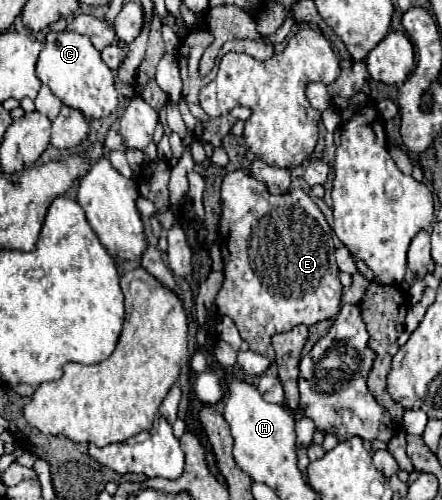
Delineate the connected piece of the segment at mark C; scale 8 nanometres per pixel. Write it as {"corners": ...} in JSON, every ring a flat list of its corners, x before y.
{"corners":[[49,31,43,51,39,55,37,61,37,77,41,79,43,85,51,87,51,91,69,107,75,107,79,111,85,113,85,117,89,119,103,119,107,115,111,115,117,109,119,103,119,93,115,89,115,77,113,71,105,65,105,61,101,59,101,53,93,47,91,39,81,35,81,33,73,33,73,31]]}

